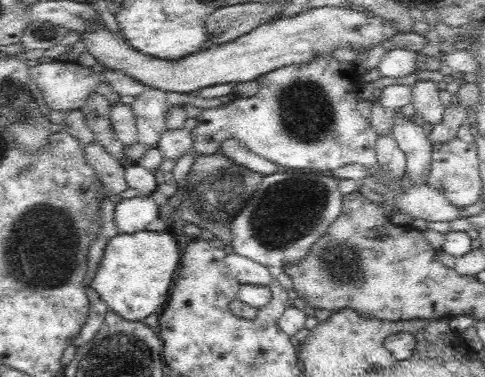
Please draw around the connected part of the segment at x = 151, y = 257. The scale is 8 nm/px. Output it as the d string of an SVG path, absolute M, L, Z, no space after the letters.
M171 232L119 233L110 238L105 247L91 287L106 302L109 310L124 320L143 322L150 314L158 314L166 307L172 280L179 265L180 248Z

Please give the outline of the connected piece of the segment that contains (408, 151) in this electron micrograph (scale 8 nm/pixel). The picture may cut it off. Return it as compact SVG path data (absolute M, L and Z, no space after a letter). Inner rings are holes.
M396 111L391 133L404 152L407 160L406 171L412 183L426 185L426 179L431 167L431 152L433 144L422 126L412 122L410 117Z

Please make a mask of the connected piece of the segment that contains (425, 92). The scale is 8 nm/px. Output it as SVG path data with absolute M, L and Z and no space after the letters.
M416 81L412 86L411 103L415 106L416 114L432 125L442 122L445 111L438 94L440 90L434 81Z

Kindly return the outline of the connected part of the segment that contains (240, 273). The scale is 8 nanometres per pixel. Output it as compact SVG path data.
M236 253L227 254L225 259L228 273L241 284L253 284L256 286L268 286L273 280L275 271L269 270L262 264L258 264Z

